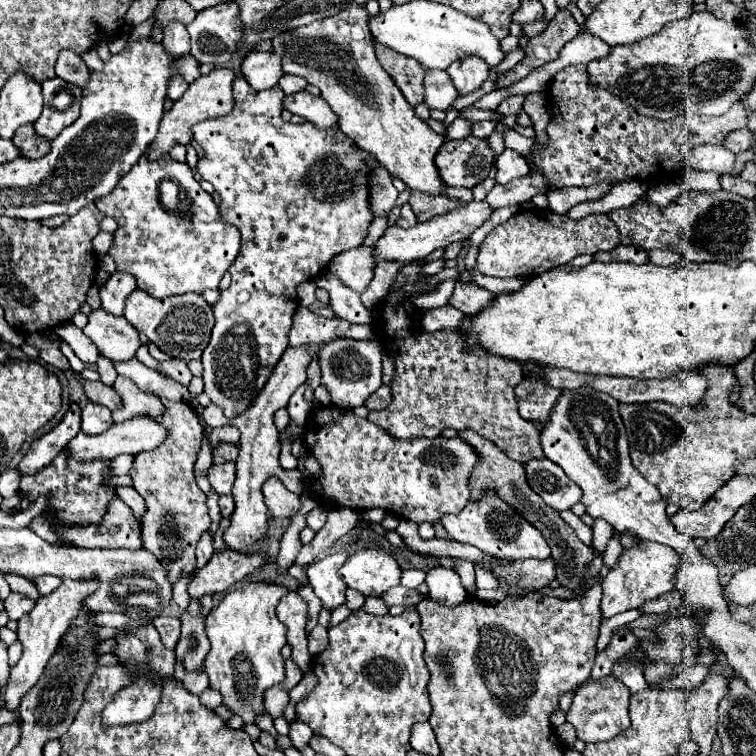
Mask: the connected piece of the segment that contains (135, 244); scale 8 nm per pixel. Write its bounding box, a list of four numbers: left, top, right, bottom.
[94,155,240,299]

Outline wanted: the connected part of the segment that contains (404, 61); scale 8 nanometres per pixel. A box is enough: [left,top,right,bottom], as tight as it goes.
[374,41,424,107]

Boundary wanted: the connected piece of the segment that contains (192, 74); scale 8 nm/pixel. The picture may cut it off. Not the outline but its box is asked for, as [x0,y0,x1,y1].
[178,55,200,83]

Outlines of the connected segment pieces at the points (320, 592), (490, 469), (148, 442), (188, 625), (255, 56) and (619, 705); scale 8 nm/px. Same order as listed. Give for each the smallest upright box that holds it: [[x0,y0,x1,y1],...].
[[306,553,348,609],[458,431,596,589],[68,417,168,461],[174,599,210,671],[240,51,284,91],[566,675,630,743]]

